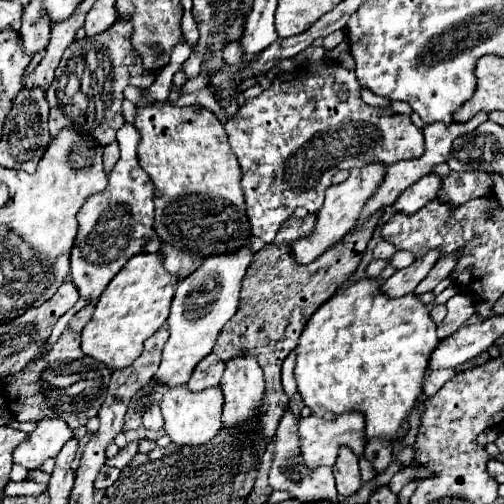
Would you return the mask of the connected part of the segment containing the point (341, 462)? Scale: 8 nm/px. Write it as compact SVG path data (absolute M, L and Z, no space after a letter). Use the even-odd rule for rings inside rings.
M346 446L340 448L338 462L334 466L334 476L336 476L336 488L342 496L352 496L362 486L358 456Z

